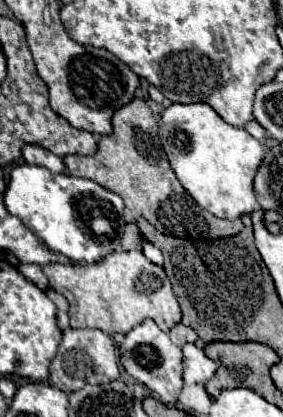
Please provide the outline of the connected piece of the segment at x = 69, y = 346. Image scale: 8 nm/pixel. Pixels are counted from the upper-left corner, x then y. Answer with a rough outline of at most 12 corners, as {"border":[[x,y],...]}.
{"border":[[67,328],[49,378],[67,394],[119,380],[111,336]]}

